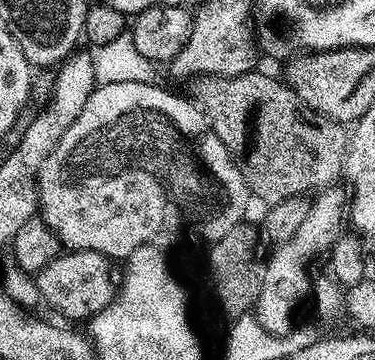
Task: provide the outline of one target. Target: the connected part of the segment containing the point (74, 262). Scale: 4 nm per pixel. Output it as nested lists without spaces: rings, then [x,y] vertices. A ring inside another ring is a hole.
[[[67,250],[59,254],[36,276],[38,293],[43,304],[55,307],[66,319],[89,321],[110,307],[116,298],[111,260],[95,251]]]

